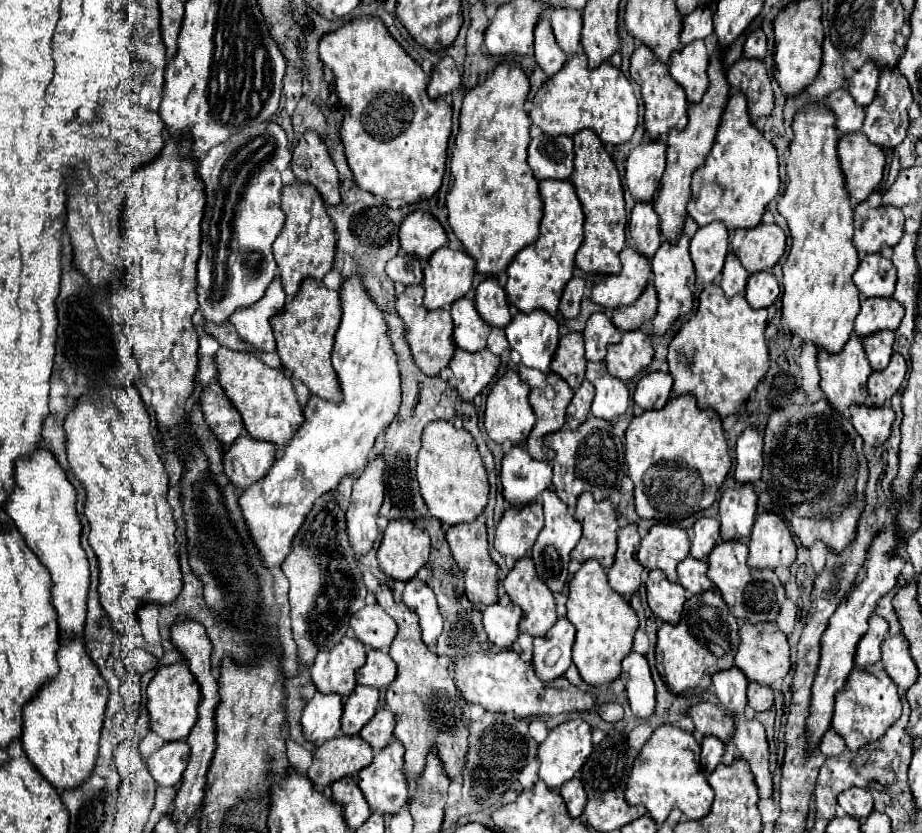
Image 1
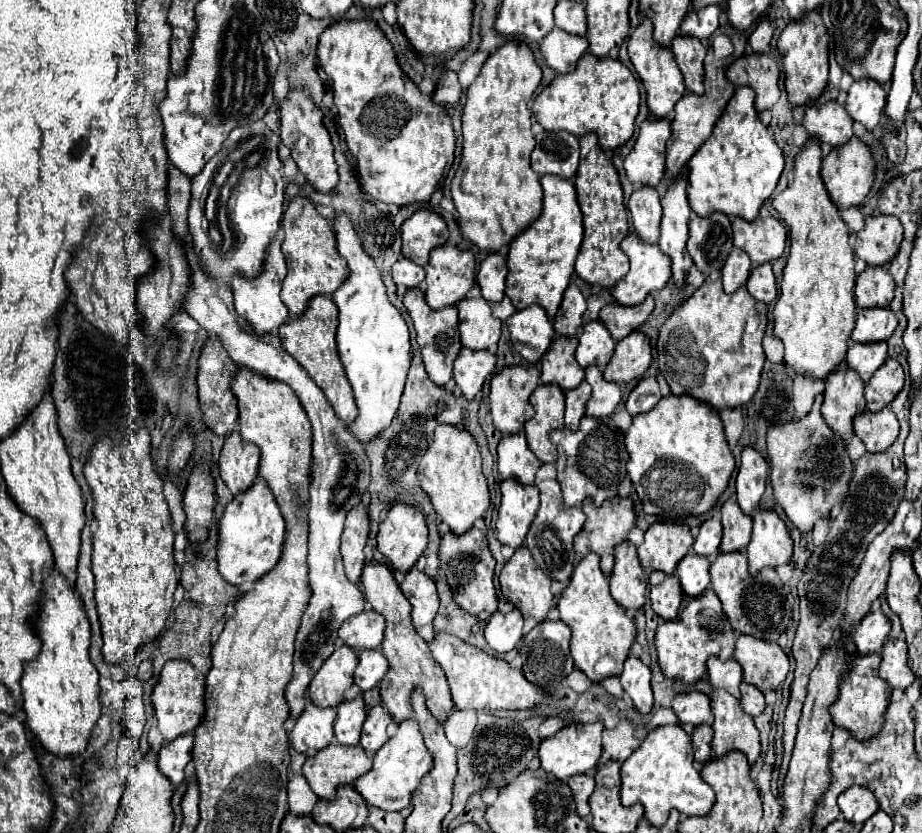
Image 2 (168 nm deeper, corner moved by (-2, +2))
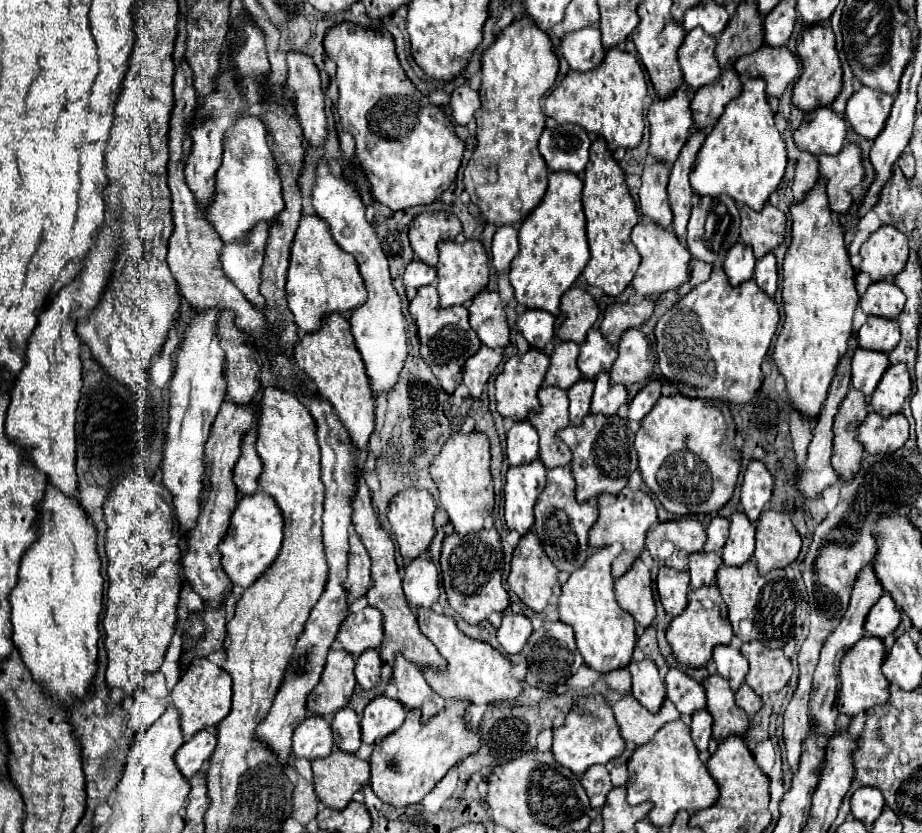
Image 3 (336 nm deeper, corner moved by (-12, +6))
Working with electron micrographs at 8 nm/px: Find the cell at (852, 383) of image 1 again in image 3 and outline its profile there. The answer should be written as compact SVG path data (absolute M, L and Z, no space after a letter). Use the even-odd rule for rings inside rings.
M850 388L834 418L834 454L832 468L842 482L850 482L862 466L864 448L858 442L858 426L866 420L866 400Z

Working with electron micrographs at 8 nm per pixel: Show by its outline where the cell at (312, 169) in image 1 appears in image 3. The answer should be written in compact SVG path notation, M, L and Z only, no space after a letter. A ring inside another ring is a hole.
M290 50L288 52L288 82L296 116L304 130L304 138L318 146L326 140L326 114L324 114L324 94L320 88L320 76L314 60L308 54Z

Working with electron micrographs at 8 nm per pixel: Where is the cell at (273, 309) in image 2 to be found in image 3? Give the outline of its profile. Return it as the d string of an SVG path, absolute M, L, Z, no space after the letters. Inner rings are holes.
M260 222L248 232L244 240L224 244L220 250L220 262L226 278L232 280L234 286L246 296L246 300L256 308L264 308L264 298L260 296L258 286L262 282L260 268L266 250L266 238L268 224Z

